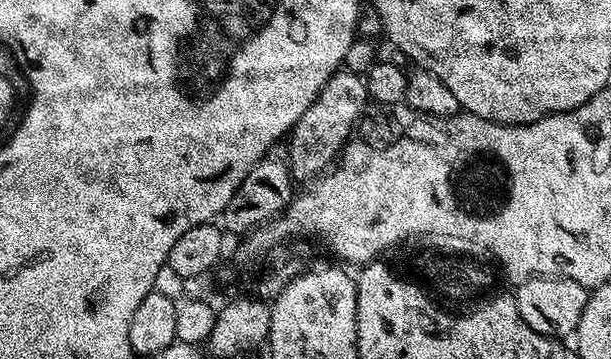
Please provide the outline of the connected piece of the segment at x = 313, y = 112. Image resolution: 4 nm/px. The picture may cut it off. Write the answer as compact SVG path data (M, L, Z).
M339 69L326 82L324 89L320 89L316 101L312 101L308 109L304 109L300 121L296 121L293 131L288 136L290 174L295 180L313 181L331 170L337 164L342 152L346 150L347 144L367 110L365 78L361 74L358 76L354 71L346 70Z

